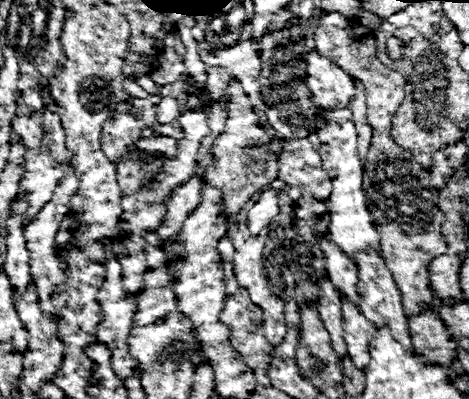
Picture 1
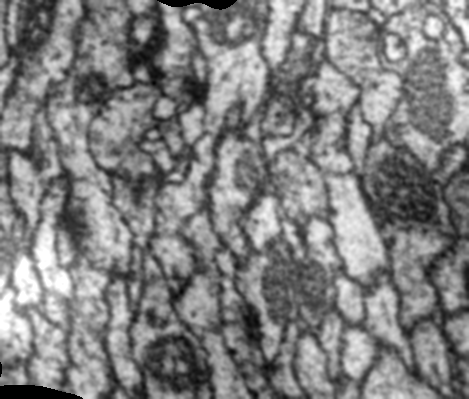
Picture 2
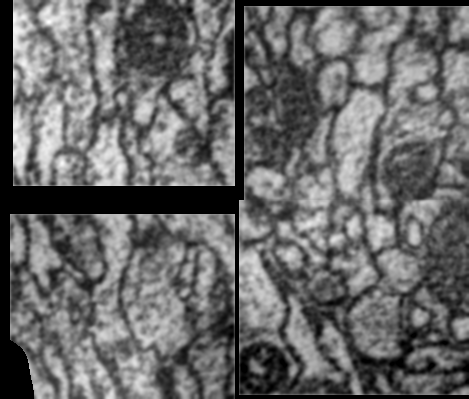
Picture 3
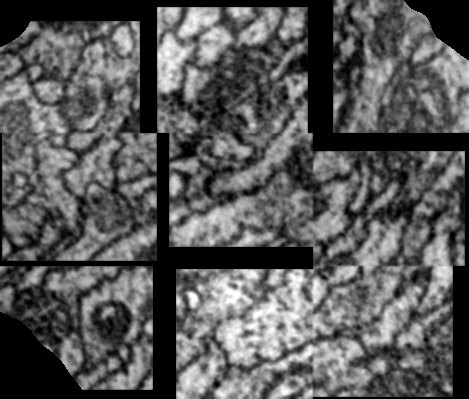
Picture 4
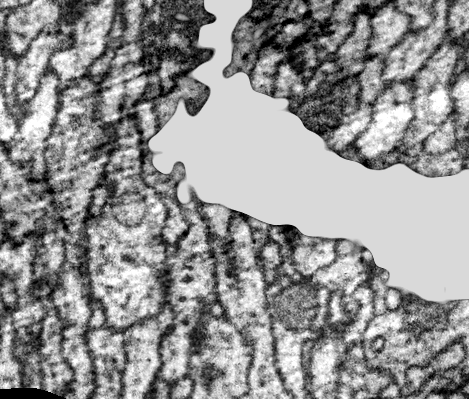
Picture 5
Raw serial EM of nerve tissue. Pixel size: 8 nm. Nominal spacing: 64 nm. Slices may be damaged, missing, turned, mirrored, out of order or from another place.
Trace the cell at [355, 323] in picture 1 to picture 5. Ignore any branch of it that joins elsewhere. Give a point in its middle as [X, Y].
[390, 25]

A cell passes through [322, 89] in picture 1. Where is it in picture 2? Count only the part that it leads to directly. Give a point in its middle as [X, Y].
[334, 93]

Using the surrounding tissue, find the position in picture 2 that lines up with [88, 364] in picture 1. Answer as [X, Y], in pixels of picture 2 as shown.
[90, 361]

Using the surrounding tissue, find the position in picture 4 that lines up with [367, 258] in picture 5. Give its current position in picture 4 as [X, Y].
[91, 134]

